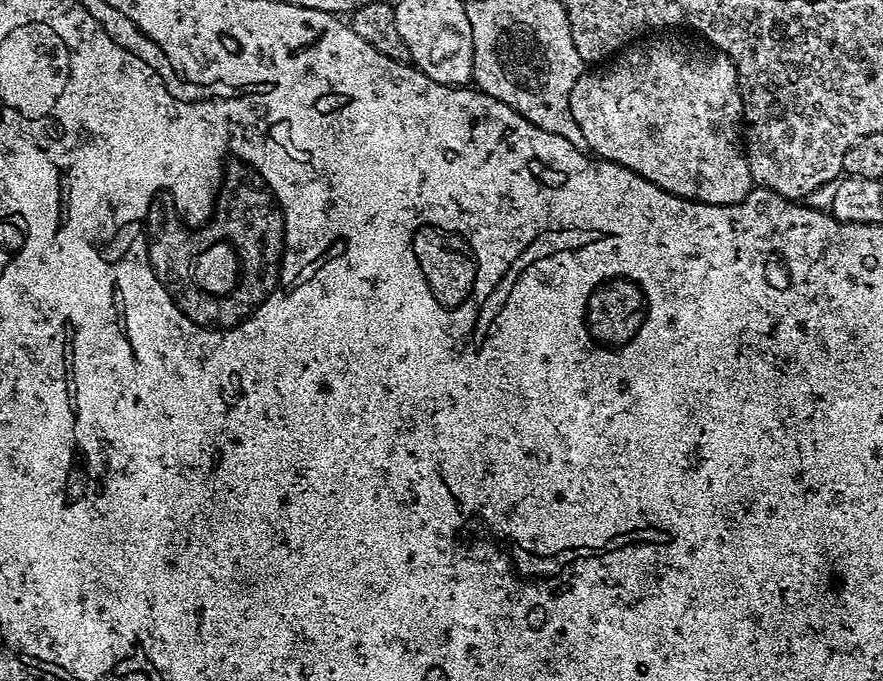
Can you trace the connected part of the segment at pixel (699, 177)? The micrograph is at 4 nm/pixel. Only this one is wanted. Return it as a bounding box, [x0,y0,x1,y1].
[570,42,754,204]

